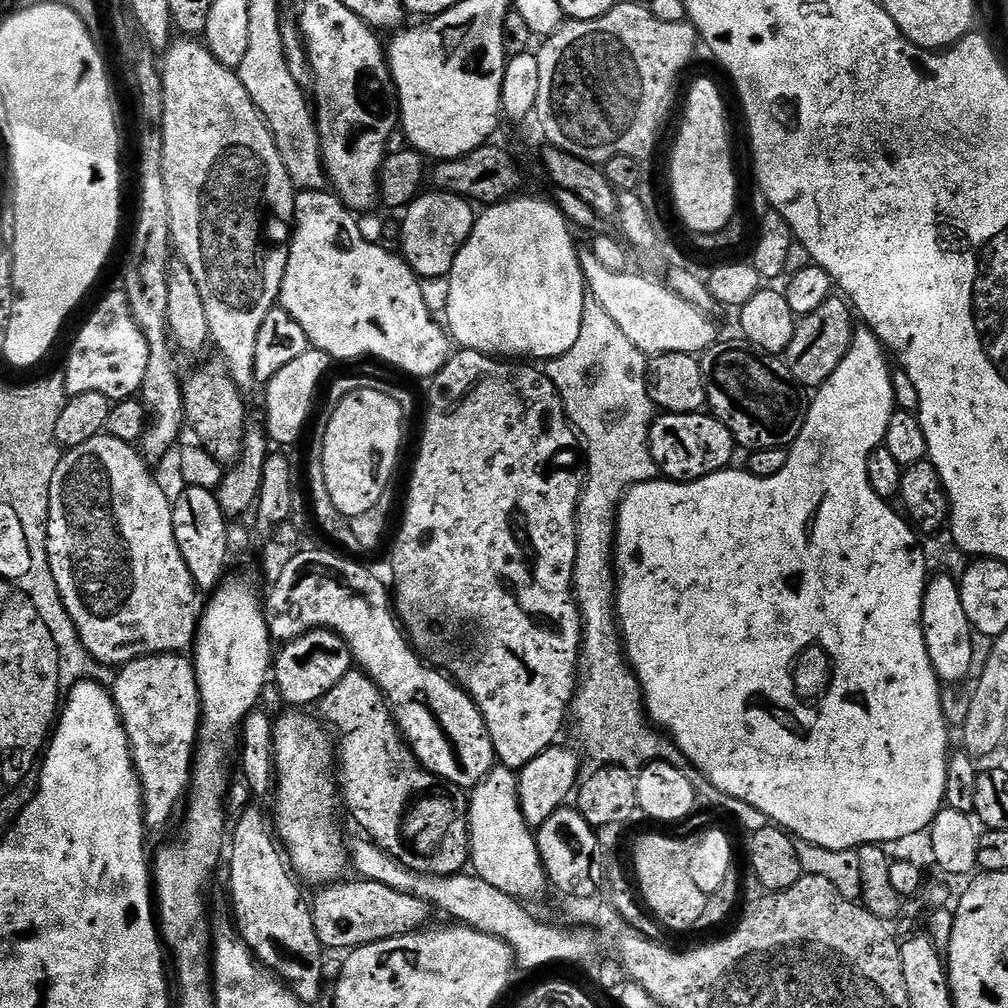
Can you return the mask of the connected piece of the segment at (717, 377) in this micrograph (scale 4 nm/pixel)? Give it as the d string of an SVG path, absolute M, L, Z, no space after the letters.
M739 339L711 344L699 357L702 370L702 382L708 399L706 408L711 415L730 430L741 449L748 448L752 452L767 448L788 448L798 438L804 425L806 415L806 400L803 400L802 389L791 376L783 359L775 356L765 356L740 348Z

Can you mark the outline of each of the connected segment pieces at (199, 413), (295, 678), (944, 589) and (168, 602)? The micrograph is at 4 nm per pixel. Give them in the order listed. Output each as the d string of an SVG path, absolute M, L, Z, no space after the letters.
M214 360L214 363L206 370L196 372L190 377L186 376L181 388L183 390L185 423L189 429L194 430L197 436L195 439L221 464L233 463L240 454L248 413L246 413L242 400L243 393L230 378L228 368L225 367L223 361Z
M316 628L302 634L296 640L287 641L281 648L284 649L281 652L279 649L274 660L274 684L276 680L276 688L288 706L315 705L354 668L348 643L337 632L329 632L327 628Z
M936 574L925 583L922 602L922 630L926 654L937 680L944 684L960 684L970 674L971 634L974 631L966 610L962 610L962 594L955 575Z
M107 434L90 438L90 442L61 455L50 483L50 570L85 649L98 662L115 666L143 656L180 654L191 649L202 615L202 593L192 581L174 538L172 500L152 477L149 461L132 448L129 441Z

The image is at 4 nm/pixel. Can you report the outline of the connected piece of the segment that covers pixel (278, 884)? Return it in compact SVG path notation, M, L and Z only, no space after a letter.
M247 808L236 825L233 828L231 825L230 847L226 852L232 908L240 926L238 934L257 961L279 976L308 1006L311 1000L319 998L324 984L326 949L314 930L312 909L306 896L304 900L305 889L290 871L285 853L270 831L269 817L267 820L260 808Z

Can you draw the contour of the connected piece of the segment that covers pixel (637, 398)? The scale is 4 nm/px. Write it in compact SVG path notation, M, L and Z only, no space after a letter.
M588 298L585 299L584 309L582 310L582 330L578 330L578 339L574 341L574 346L570 346L570 350L566 350L566 354L562 354L557 360L547 361L542 368L544 375L550 378L550 382L554 382L554 386L560 395L560 400L564 404L564 412L567 414L573 429L578 433L579 439L582 441L583 451L586 453L584 489L580 491L580 504L576 508L576 565L574 566L574 574L572 575L572 591L576 594L576 605L580 608L580 623L582 625L582 667L578 672L576 694L572 701L570 712L574 720L576 716L576 728L580 731L580 738L584 742L585 753L583 752L583 755L585 757L588 755L590 759L596 760L592 762L600 766L618 766L633 774L639 773L640 769L645 768L648 764L669 764L670 766L674 766L678 771L684 773L684 777L690 782L690 786L694 786L697 801L704 803L705 800L708 804L717 804L718 807L725 808L738 823L745 824L745 829L748 832L753 832L754 830L765 827L766 817L754 806L750 806L733 796L728 796L722 790L715 788L698 769L689 765L688 760L680 753L678 746L672 741L671 736L661 732L659 728L650 723L648 713L644 711L644 691L640 688L640 680L636 677L636 673L632 671L632 666L628 663L625 653L622 651L622 637L618 627L618 613L616 610L616 577L614 575L616 513L620 507L621 500L624 499L624 493L628 491L631 485L641 484L647 480L655 480L658 476L658 469L652 457L652 448L648 445L648 435L652 429L654 419L654 405L648 393L648 361L649 357L646 353L638 350L638 346L634 346L634 342L630 342L630 338L626 338L626 334L622 334L621 328L615 324L614 318L610 318L610 314L606 314L606 310L602 310L602 306L598 306L596 300Z

